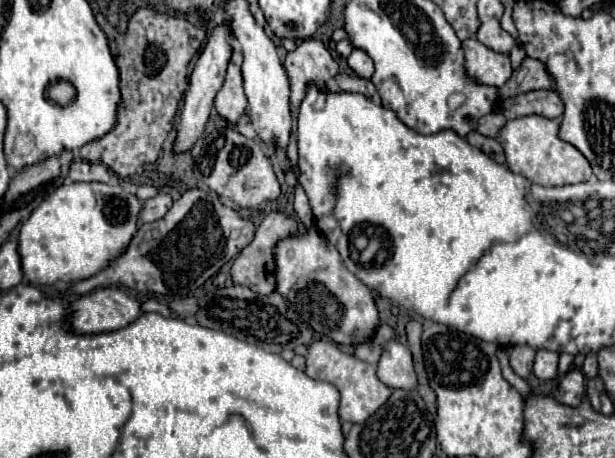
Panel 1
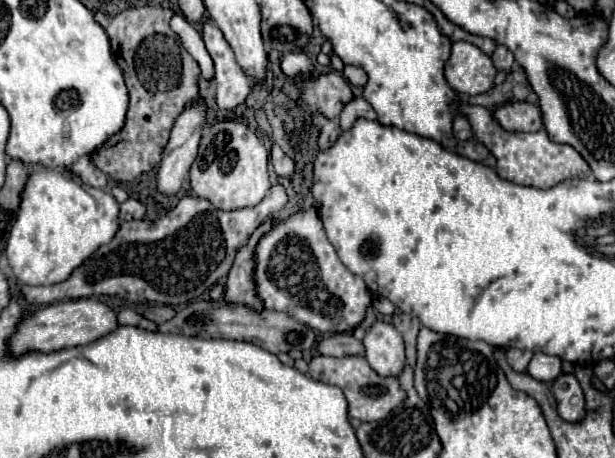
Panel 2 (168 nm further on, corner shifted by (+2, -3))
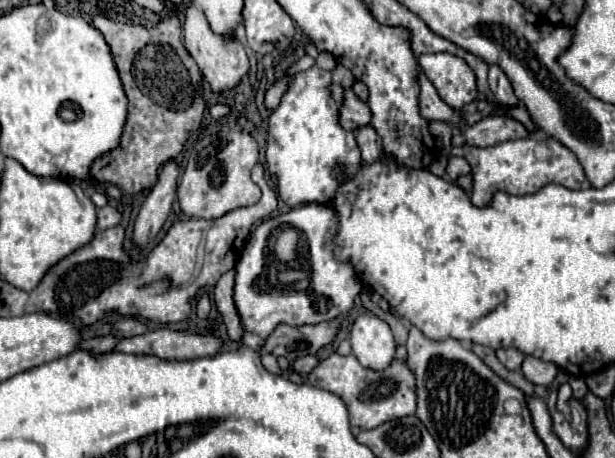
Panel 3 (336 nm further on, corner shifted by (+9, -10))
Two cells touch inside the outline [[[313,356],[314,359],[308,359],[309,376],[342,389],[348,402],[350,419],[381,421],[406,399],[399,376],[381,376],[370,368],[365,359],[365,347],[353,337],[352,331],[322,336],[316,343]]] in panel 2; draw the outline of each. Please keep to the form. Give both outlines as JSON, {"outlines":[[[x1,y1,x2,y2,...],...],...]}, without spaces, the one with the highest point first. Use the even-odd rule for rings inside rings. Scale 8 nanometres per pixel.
{"outlines":[[[351,332,324,335,317,341,315,353,326,357,347,357,348,355,365,356,365,347,357,341]],[[314,353,314,359,308,359,309,376,316,381,323,381,340,387,348,402,350,419,361,422,375,422,385,419,395,407,406,399,406,391,401,386,399,376,381,376,370,368,365,356,348,355,347,357,326,357]]]}

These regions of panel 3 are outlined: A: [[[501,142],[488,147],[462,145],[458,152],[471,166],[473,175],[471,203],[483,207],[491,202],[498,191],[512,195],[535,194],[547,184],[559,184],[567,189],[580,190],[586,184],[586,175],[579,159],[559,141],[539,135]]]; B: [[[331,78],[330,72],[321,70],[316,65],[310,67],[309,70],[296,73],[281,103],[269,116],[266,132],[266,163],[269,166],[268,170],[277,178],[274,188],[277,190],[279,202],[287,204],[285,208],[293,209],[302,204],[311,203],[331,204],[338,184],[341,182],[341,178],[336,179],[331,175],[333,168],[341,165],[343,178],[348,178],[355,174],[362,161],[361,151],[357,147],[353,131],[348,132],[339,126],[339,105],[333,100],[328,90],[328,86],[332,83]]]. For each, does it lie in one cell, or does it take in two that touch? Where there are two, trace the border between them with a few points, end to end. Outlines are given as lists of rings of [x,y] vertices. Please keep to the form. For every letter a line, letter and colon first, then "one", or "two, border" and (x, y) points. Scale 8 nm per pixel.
A: one
B: one

